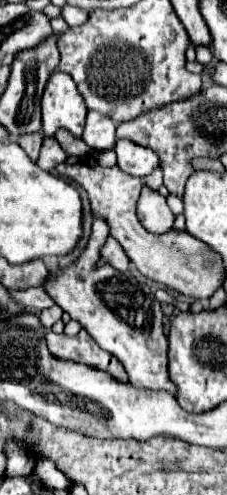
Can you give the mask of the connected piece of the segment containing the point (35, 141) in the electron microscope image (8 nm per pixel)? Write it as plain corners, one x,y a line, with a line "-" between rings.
37,132
37,134
23,134
17,138
19,146
27,152
27,156
37,162
37,156
39,156
39,148
41,148
41,140
43,140
43,134

